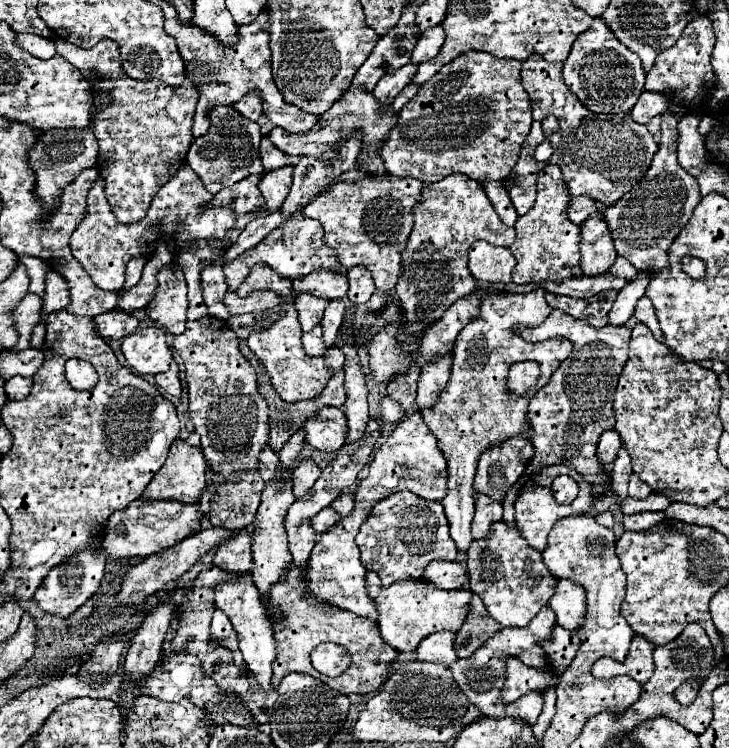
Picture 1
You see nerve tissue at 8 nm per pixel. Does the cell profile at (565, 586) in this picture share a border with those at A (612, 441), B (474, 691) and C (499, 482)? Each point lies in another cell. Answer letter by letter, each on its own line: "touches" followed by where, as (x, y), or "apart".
A: apart
B: touches (553, 612)
C: apart

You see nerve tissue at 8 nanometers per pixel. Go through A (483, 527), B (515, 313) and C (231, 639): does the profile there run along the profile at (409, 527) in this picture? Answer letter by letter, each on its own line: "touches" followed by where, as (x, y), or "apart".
A: apart
B: touches (449, 528)
C: apart

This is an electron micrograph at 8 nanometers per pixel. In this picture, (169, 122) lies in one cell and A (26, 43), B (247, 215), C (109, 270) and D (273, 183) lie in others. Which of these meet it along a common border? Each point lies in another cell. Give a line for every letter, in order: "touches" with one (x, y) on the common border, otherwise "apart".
A: touches (54, 45)
B: apart
C: touches (150, 202)
D: apart

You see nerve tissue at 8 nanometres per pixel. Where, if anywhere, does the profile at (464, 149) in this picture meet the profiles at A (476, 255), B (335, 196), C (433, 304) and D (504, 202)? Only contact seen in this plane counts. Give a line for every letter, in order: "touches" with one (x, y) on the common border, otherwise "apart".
A: apart
B: touches (406, 176)
C: touches (452, 174)
D: touches (492, 180)

